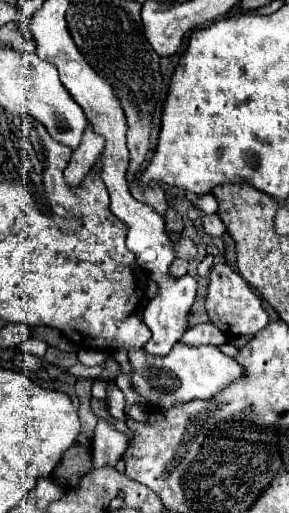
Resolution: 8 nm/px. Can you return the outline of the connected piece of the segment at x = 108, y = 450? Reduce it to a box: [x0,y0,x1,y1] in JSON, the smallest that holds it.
[93,421,129,469]

